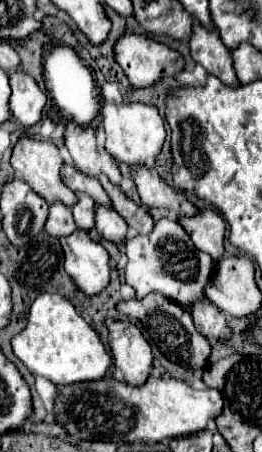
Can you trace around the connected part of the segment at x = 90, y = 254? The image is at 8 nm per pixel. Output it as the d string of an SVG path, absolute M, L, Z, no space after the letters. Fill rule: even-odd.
M73 231L73 235L61 239L61 247L65 253L65 271L73 277L73 281L85 295L97 295L109 285L109 253L101 243L89 237L89 231Z

